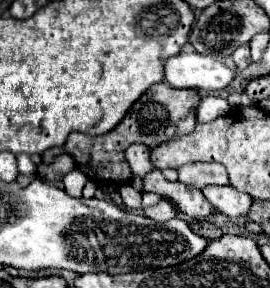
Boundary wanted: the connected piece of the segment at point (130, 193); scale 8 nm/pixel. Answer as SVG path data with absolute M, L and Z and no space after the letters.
M123 184L123 186L119 188L119 194L121 194L121 198L123 198L123 204L125 204L129 210L143 210L143 208L141 208L141 192L139 192L139 190L135 190L135 188L129 186L129 184Z

